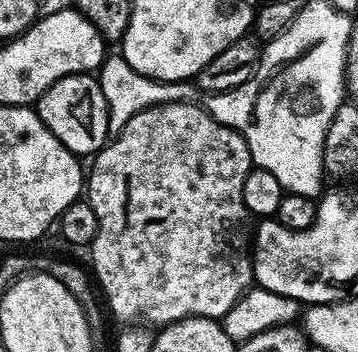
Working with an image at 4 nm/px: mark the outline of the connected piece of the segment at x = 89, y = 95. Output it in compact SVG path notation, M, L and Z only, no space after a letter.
M75 73L58 79L58 83L51 85L41 95L34 108L48 130L74 154L95 155L109 140L108 108L102 95L102 87L95 76Z

